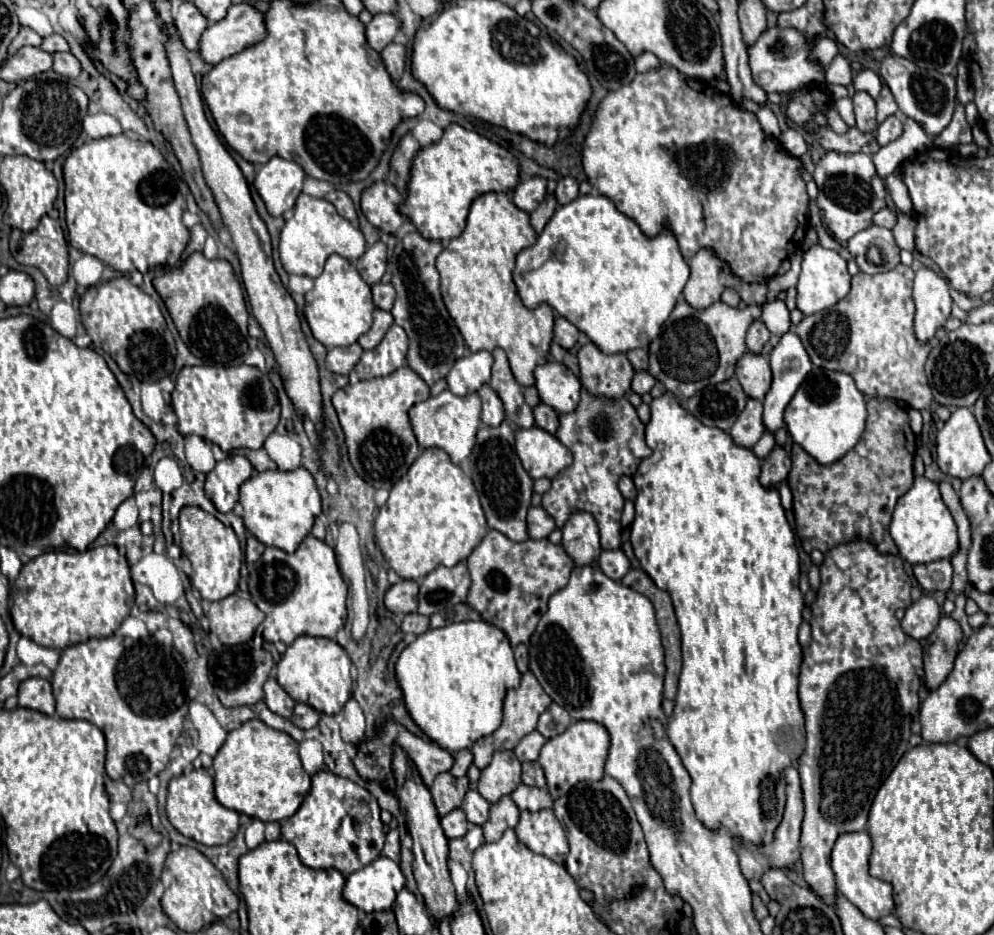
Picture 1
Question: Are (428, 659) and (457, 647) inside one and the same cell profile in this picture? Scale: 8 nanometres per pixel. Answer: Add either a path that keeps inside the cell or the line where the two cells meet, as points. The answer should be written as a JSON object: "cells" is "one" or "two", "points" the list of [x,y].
{"cells":"one","points":[[441,647]]}

